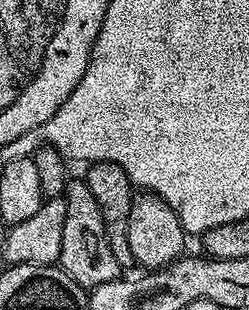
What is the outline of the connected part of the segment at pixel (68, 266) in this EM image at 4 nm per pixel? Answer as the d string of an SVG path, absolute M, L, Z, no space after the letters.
M73 178L65 187L62 198L66 201L66 225L62 225L62 249L58 260L60 268L85 289L121 278L122 268L110 249L98 201L94 201L94 193L90 193L87 182L83 178Z

